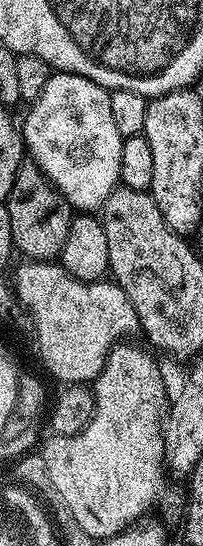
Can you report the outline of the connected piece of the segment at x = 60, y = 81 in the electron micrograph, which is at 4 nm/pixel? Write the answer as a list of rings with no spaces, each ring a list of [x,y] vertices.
[[[70,71],[51,74],[44,93],[29,104],[20,130],[29,158],[78,213],[94,213],[120,183],[122,134],[112,118],[110,91]]]

